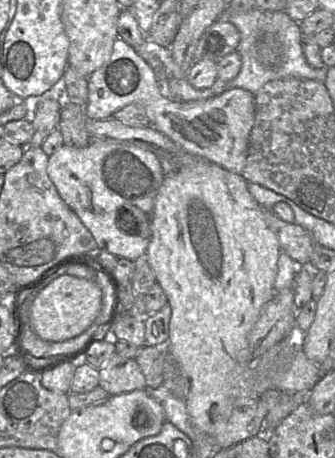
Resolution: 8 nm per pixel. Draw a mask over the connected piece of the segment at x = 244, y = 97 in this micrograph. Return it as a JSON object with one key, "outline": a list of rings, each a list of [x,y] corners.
{"outline":[[[117,38],[109,60],[88,77],[87,118],[105,120],[127,105],[139,104],[146,110],[150,126],[170,137],[183,150],[242,174],[249,136],[255,121],[254,95],[232,88],[220,95],[197,101],[172,101],[161,94],[160,83],[148,63],[121,38]]]}

